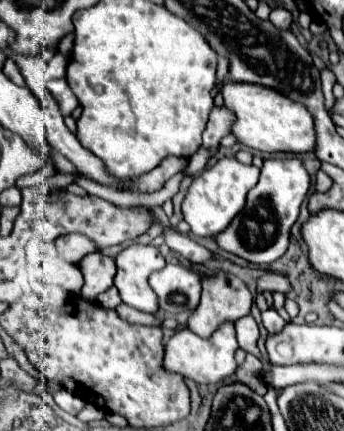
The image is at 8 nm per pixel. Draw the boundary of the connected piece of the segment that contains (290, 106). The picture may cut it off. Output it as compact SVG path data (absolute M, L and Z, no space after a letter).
M226 81L222 95L228 109L236 113L232 133L238 137L238 143L263 153L312 153L316 149L314 117L302 103L262 85L234 81Z

